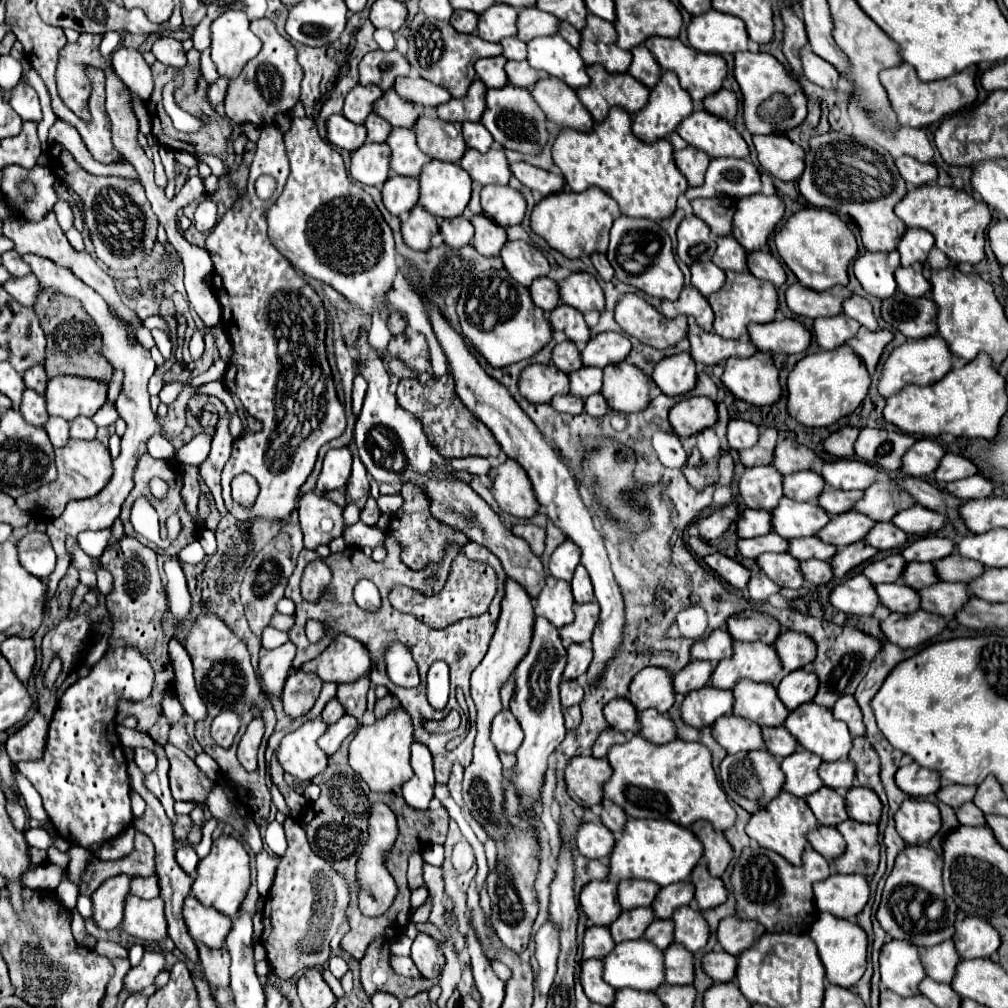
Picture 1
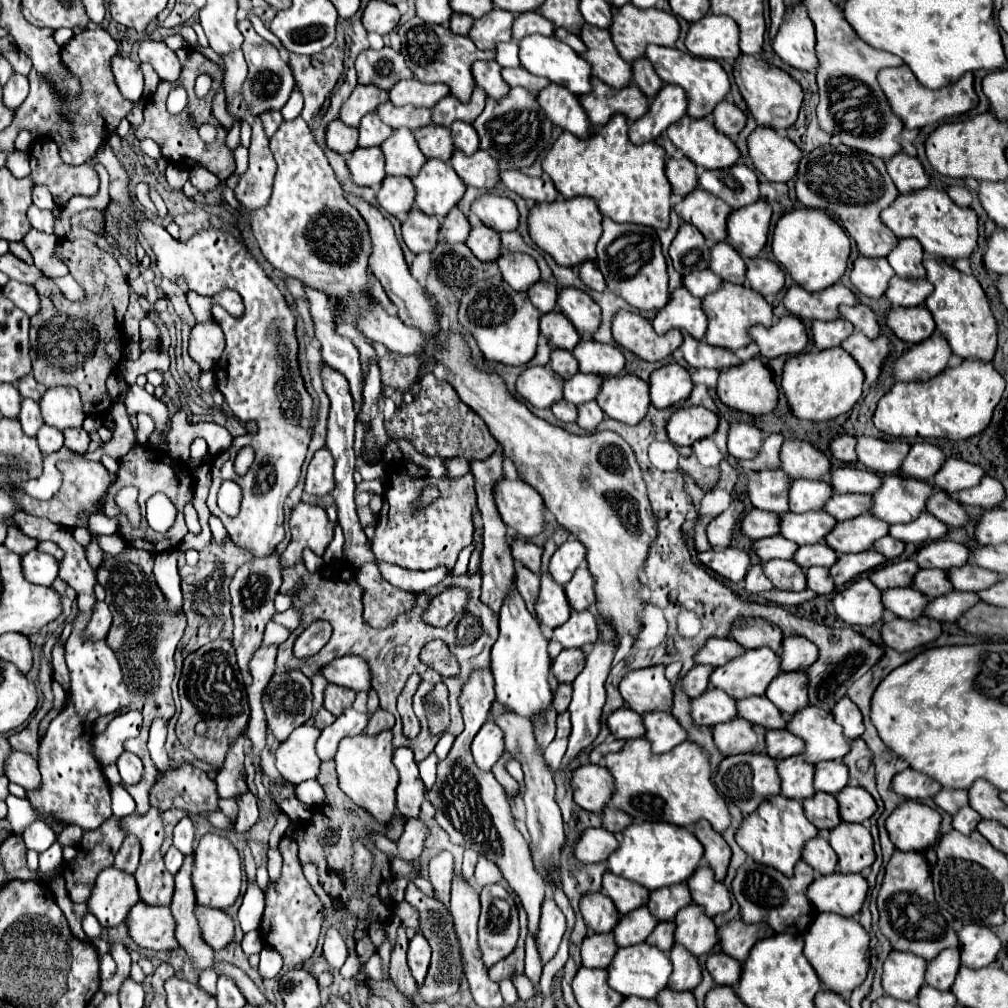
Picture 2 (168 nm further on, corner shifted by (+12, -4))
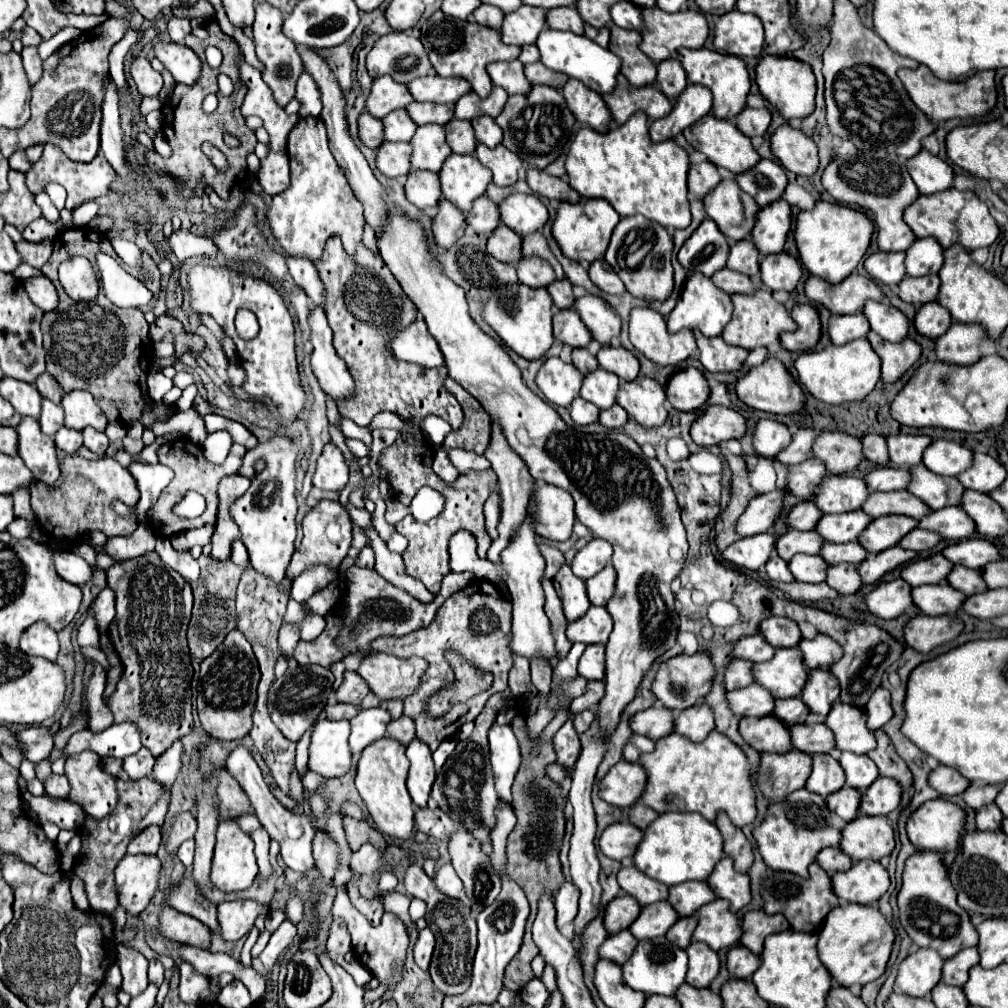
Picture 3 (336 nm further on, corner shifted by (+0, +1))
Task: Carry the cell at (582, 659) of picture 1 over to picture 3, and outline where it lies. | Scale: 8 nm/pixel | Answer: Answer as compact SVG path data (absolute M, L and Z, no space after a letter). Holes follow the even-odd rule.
M592 644L584 650L578 660L578 674L586 680L602 680L604 678L604 646Z

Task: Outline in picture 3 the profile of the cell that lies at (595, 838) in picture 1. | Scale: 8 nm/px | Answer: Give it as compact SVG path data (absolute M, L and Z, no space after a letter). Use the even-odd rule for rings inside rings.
M616 822L602 832L598 846L608 858L622 860L634 856L640 840L642 840L642 832L636 826L628 822Z

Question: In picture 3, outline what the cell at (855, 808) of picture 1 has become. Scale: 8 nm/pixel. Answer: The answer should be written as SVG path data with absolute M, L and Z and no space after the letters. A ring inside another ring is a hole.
M876 778L866 792L862 792L860 814L886 816L900 804L900 786L892 778Z

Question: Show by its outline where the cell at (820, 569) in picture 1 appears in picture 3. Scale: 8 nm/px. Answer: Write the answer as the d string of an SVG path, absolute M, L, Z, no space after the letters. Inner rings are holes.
M846 562L828 566L826 582L828 582L830 588L834 588L838 594L854 594L854 592L858 592L860 586L862 586L860 576L858 576L858 572L856 572L856 566L854 566L854 564L846 564Z

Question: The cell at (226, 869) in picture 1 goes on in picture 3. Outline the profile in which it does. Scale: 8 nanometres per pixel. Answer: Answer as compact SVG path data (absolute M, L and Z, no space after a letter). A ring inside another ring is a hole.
M222 820L216 832L212 884L226 894L242 892L252 886L256 872L252 838L244 834L234 820Z

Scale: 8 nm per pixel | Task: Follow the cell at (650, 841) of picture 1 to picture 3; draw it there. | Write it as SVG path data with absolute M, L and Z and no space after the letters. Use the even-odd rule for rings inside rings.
M660 814L644 830L644 840L638 844L638 850L634 854L634 866L650 878L660 880L668 886L676 886L688 880L706 880L714 870L716 862L724 856L722 844L724 842L720 832L700 814Z

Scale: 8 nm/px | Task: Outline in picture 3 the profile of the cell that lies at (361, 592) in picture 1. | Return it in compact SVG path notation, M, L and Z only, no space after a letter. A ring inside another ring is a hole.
M352 566L344 572L344 576L348 584L348 592L346 592L348 614L350 614L350 620L354 620L356 624L348 624L344 628L344 632L340 634L340 646L346 648L348 652L360 652L364 656L368 654L368 632L412 632L416 628L424 628L432 622L436 608L440 608L440 604L450 594L468 586L475 579L475 575L468 571L462 574L446 574L442 580L442 590L434 596L432 602L426 604L410 596L406 590L390 584L378 572L372 572L368 568Z

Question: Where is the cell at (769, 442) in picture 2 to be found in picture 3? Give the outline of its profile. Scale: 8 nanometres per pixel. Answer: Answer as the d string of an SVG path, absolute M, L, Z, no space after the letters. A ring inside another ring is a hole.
M798 428L794 434L792 434L792 442L786 450L782 450L776 460L782 462L784 466L792 466L792 464L800 464L804 460L808 460L812 456L812 440L818 436L816 430L810 430L810 428Z

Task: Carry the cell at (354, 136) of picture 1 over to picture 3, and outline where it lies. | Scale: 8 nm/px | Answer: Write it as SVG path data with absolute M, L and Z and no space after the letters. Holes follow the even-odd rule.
M368 112L360 114L360 118L358 118L358 138L360 138L362 144L366 144L368 148L376 150L378 144L384 140L382 130L384 130L384 126L380 124L378 118L370 116Z

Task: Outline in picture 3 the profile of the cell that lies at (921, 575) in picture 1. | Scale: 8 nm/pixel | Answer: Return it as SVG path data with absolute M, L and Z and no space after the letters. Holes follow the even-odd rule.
M954 566L946 578L946 582L964 592L966 596L972 596L976 592L984 592L986 590L986 584L982 580L982 572L980 570L970 570L970 568L964 568L964 566Z

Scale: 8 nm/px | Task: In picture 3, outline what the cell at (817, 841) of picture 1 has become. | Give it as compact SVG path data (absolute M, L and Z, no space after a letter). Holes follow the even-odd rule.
M824 848L818 852L816 856L816 862L832 876L836 872L842 872L842 870L848 870L852 868L852 860L848 854L842 852L842 848Z

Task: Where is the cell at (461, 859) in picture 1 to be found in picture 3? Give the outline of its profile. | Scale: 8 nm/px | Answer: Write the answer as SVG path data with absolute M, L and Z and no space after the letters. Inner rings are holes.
M450 862L442 864L442 868L436 872L434 884L436 884L436 888L438 888L440 892L444 892L446 896L454 896L454 898L458 898L458 900L466 900L462 880L458 878L458 874L456 874L456 870L452 868Z

